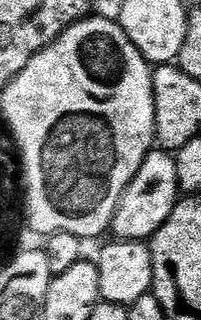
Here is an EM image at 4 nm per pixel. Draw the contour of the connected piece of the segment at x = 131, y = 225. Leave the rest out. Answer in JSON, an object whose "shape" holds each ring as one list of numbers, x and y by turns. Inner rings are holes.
{"shape":[[162,148,152,149,145,156,137,176,133,176,133,180,125,188,111,221,110,233,124,242,147,242,155,235,157,228,161,228,161,224,169,220,180,197,175,154]]}

